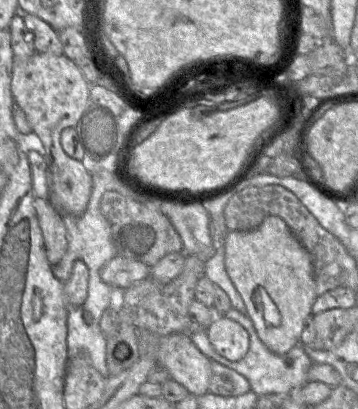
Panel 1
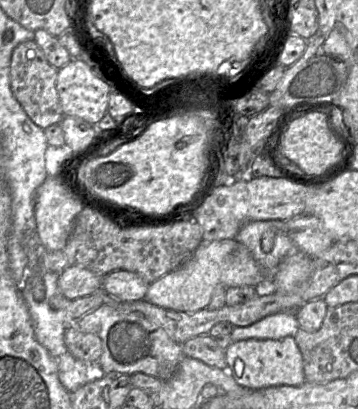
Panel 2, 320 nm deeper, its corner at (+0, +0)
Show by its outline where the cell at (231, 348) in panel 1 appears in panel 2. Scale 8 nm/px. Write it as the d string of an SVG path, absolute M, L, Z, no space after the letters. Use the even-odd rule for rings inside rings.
M293 336L279 340L246 339L232 342L225 349L227 370L235 381L250 390L271 386L298 386L305 380L303 358Z

